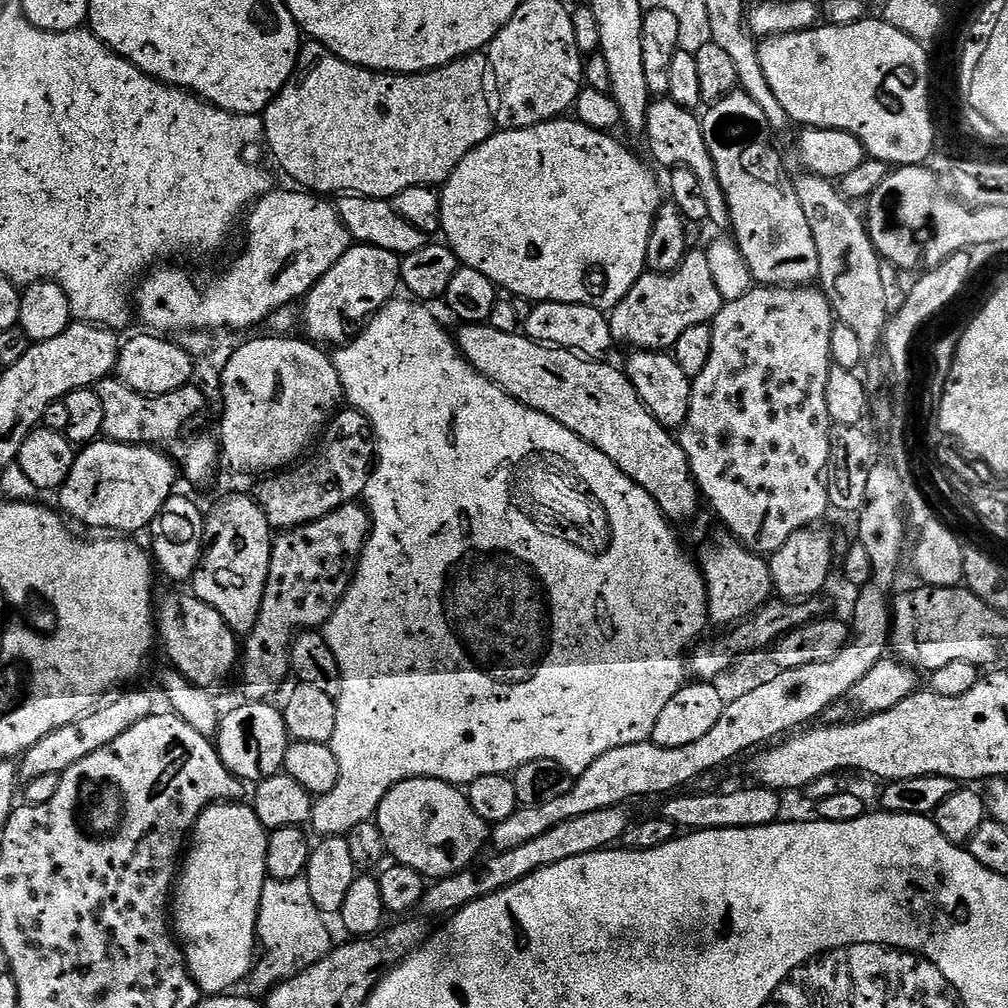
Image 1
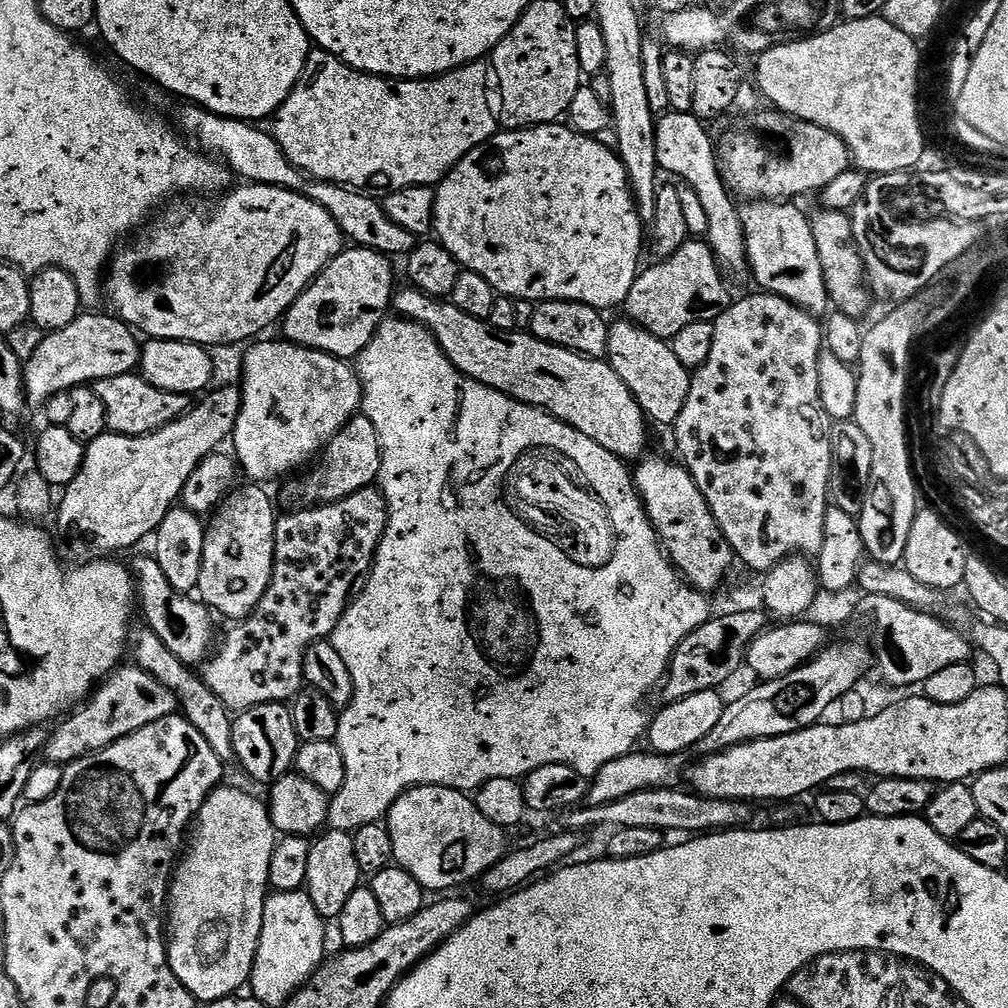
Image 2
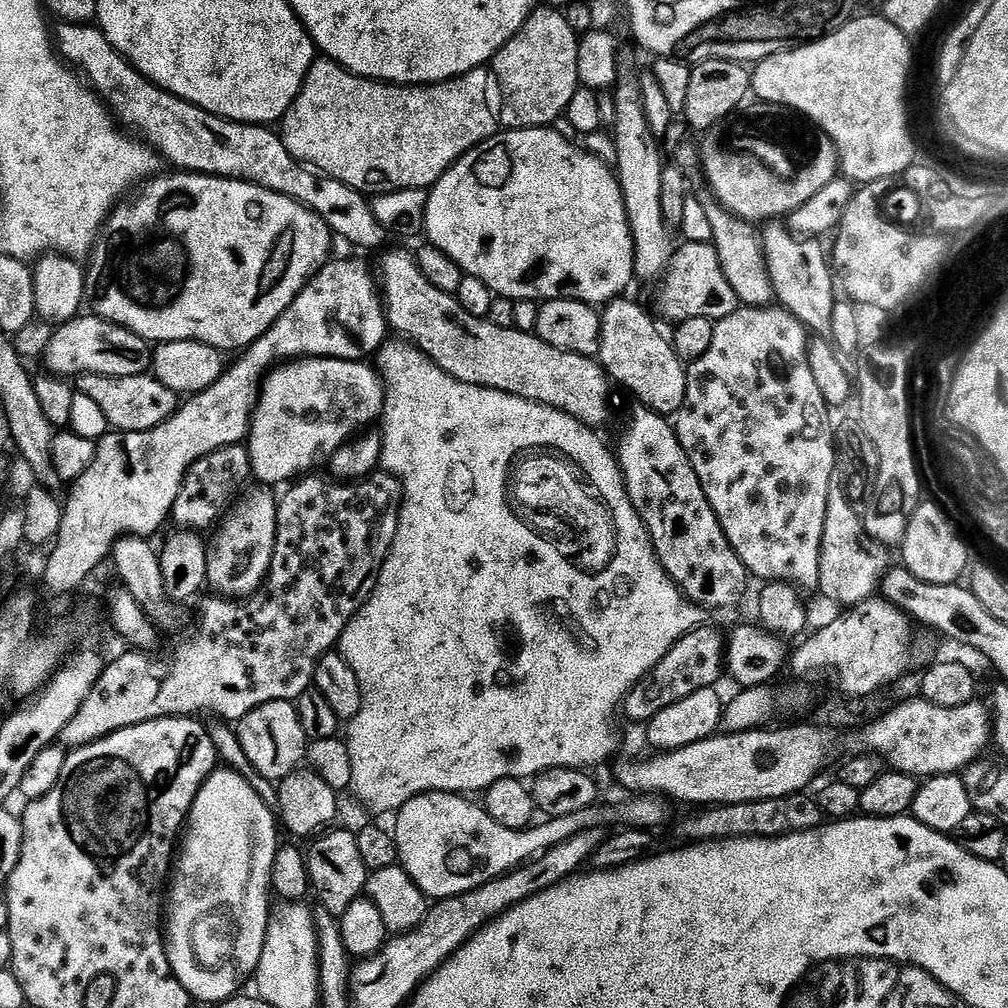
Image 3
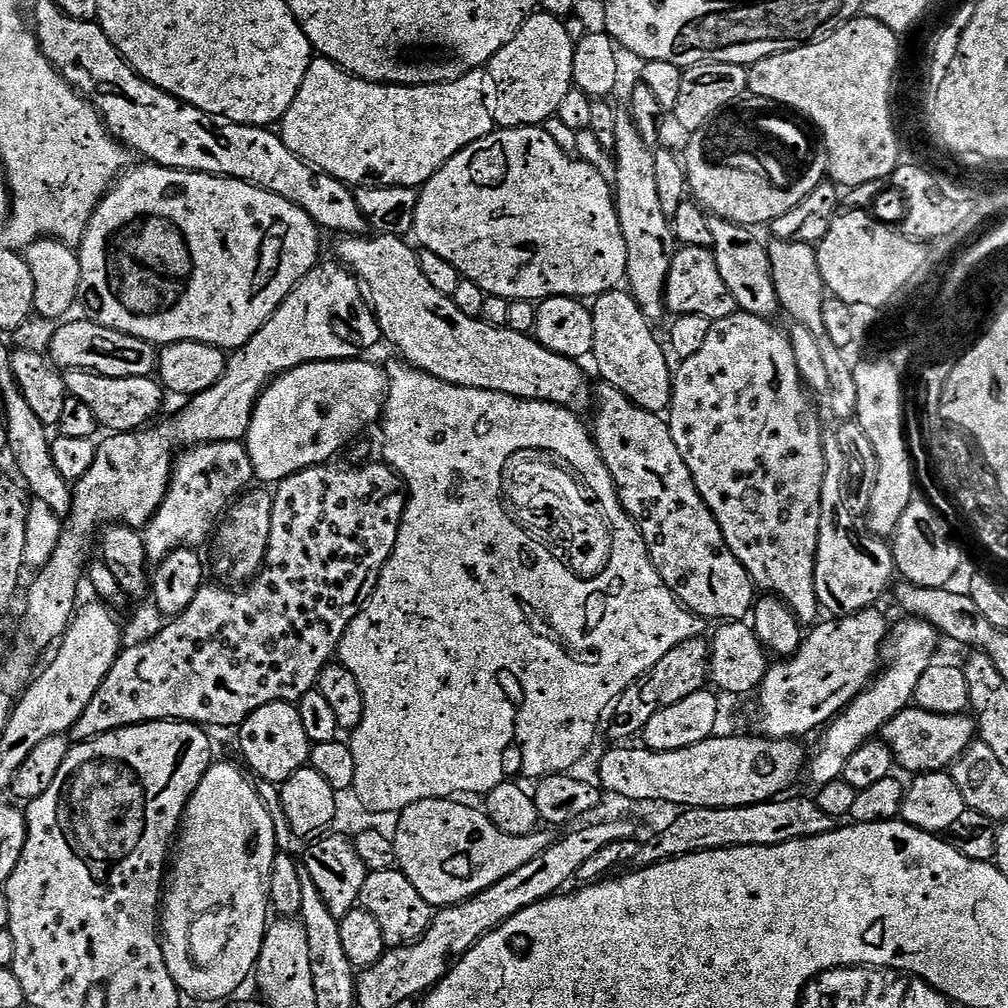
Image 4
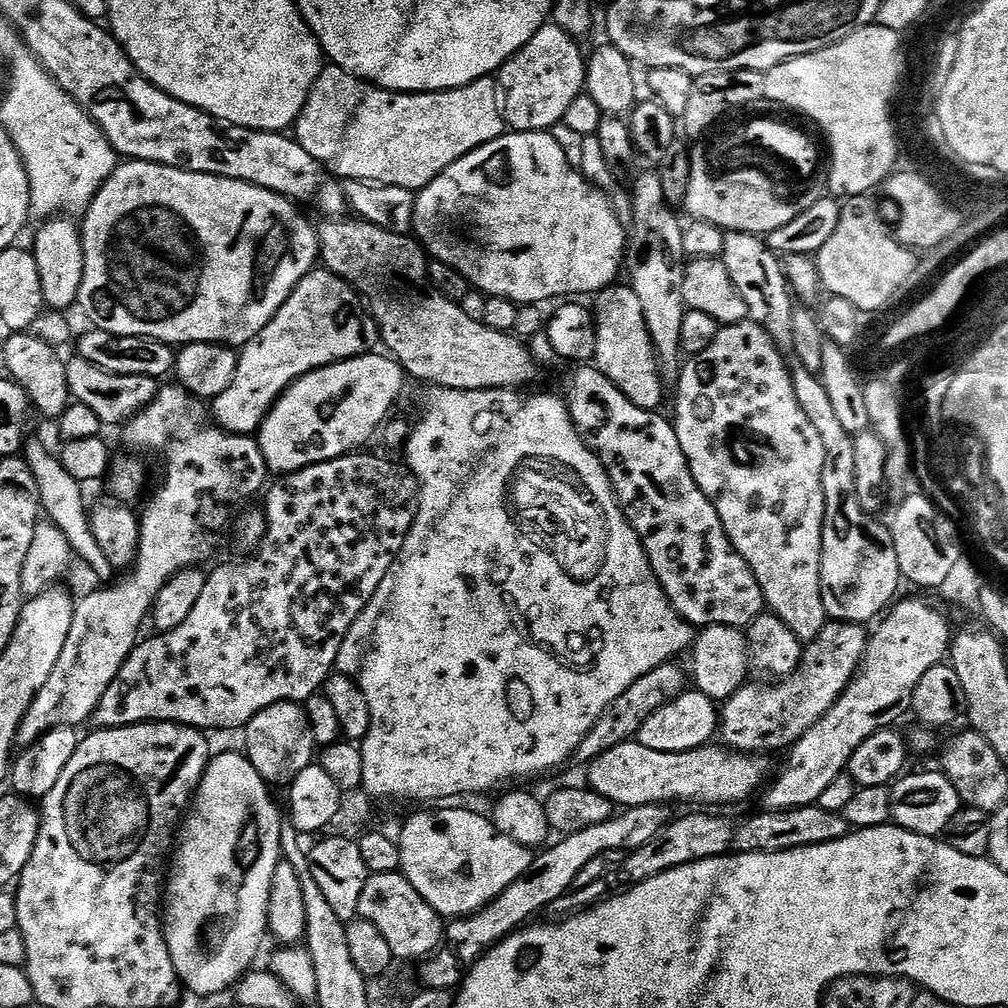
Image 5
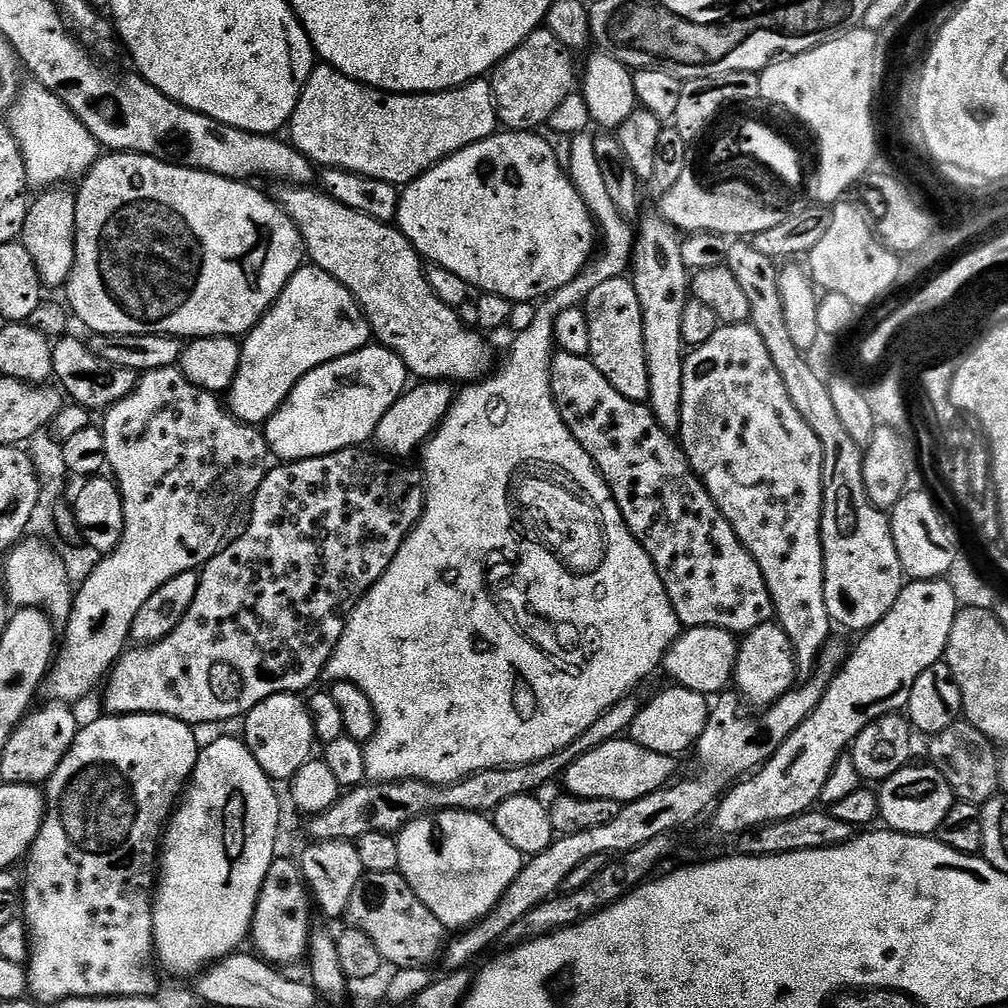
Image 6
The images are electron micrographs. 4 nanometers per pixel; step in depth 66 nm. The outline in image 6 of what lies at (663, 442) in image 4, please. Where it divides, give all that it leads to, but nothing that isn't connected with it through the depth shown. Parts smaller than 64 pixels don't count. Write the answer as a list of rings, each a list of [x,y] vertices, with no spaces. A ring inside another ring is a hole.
[[[557,351],[552,357],[552,397],[562,414],[562,422],[566,422],[570,434],[574,434],[574,438],[580,443],[582,450],[586,450],[586,454],[590,454],[590,458],[596,463],[597,472],[608,484],[614,502],[624,519],[623,527],[631,532],[632,537],[644,547],[646,554],[654,562],[654,566],[666,586],[668,597],[672,599],[676,617],[680,619],[681,625],[688,628],[721,628],[733,634],[747,634],[754,631],[756,627],[769,623],[774,616],[774,605],[772,595],[768,592],[766,578],[762,574],[762,570],[758,570],[758,562],[754,560],[746,550],[744,543],[734,534],[734,530],[728,524],[728,519],[722,514],[714,500],[710,498],[709,492],[693,472],[692,467],[688,465],[683,448],[673,438],[673,435],[656,421],[651,407],[644,402],[627,400],[622,394],[618,394],[618,390],[614,390],[614,386],[610,386],[610,382],[606,382],[606,378],[592,365],[588,356],[562,351]]]

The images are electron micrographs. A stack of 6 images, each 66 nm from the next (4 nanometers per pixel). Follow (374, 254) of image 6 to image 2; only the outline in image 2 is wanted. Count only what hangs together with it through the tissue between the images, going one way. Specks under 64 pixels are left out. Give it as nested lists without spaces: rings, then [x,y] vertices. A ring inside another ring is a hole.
[[[411,286],[402,288],[392,297],[392,308],[400,311],[397,313],[403,319],[412,320],[415,324],[421,324],[423,328],[428,329],[434,339],[440,343],[446,358],[450,358],[452,366],[462,375],[504,392],[515,400],[521,400],[532,408],[541,408],[542,411],[549,412],[551,416],[566,422],[574,430],[586,434],[586,438],[594,438],[594,442],[598,442],[600,448],[608,451],[609,456],[629,462],[628,460],[635,461],[645,455],[649,421],[638,406],[634,394],[630,394],[626,382],[618,378],[618,374],[609,366],[607,359],[592,360],[588,356],[580,356],[577,352],[542,342],[527,331],[500,332],[487,320],[470,318],[470,314],[462,314],[462,310],[455,308],[451,302],[427,296],[425,292],[419,292]]]

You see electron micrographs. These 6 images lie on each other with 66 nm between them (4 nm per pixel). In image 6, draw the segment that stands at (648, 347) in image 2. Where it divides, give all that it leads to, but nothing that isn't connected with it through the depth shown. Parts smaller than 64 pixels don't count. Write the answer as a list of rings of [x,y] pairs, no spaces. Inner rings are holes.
[[[604,278],[594,286],[586,301],[592,365],[627,400],[647,401],[650,374],[646,366],[646,342],[642,330],[642,306],[636,288],[628,278]]]

